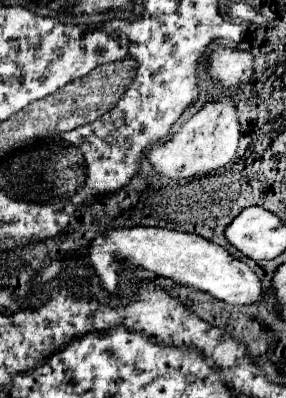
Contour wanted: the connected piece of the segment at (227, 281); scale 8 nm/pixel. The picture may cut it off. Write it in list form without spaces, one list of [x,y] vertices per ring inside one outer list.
[[[138,226],[138,228],[120,228],[120,230],[108,232],[106,236],[98,236],[88,248],[88,260],[92,262],[100,278],[100,284],[112,294],[116,292],[116,286],[118,286],[118,270],[122,268],[120,258],[130,266],[156,272],[156,276],[164,276],[182,286],[208,292],[210,296],[234,306],[258,304],[264,300],[264,288],[260,278],[244,262],[228,254],[226,248],[212,244],[210,240],[204,240],[196,234],[176,232],[170,228]]]

